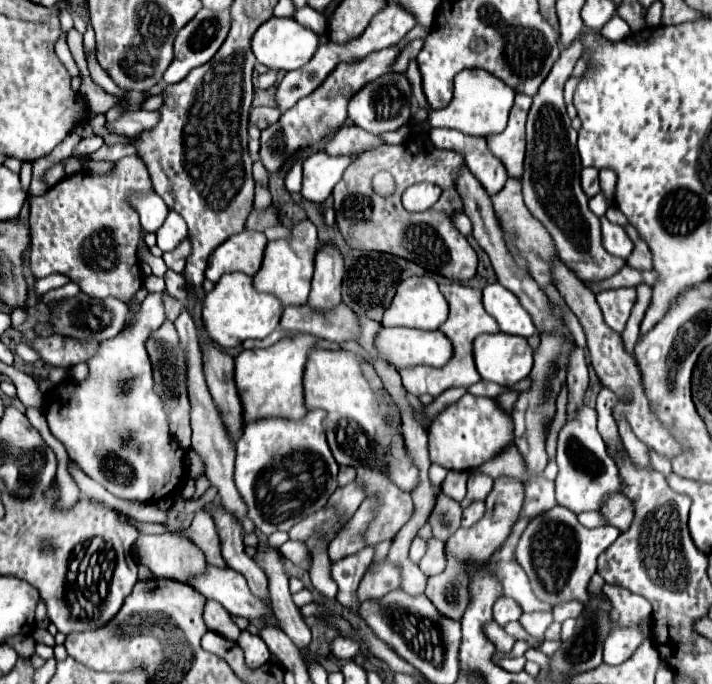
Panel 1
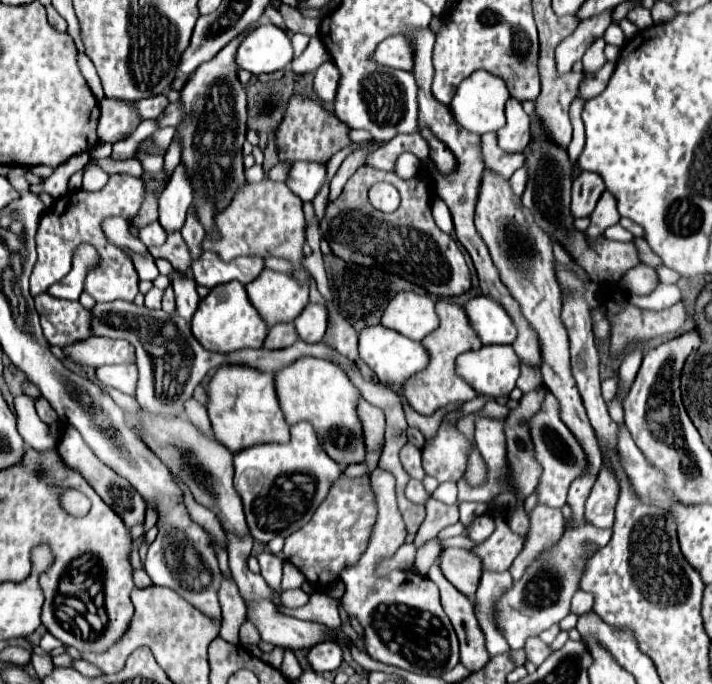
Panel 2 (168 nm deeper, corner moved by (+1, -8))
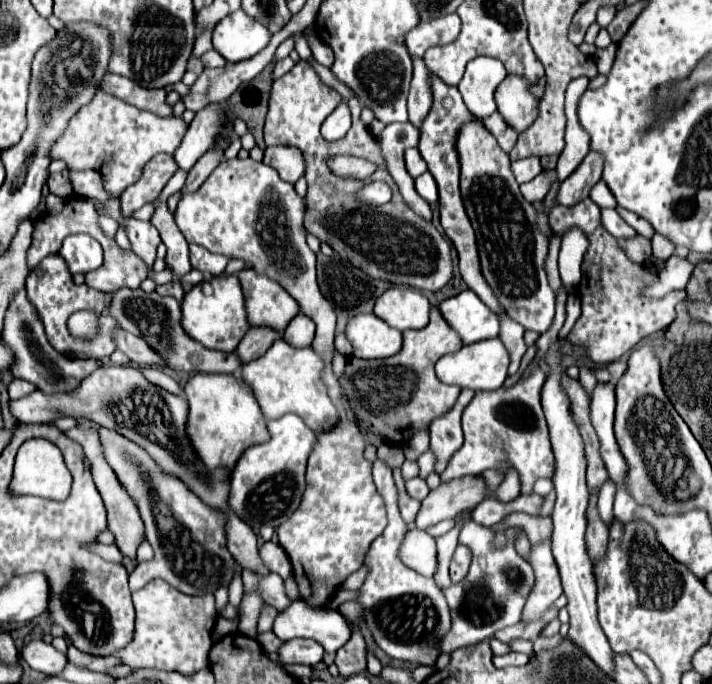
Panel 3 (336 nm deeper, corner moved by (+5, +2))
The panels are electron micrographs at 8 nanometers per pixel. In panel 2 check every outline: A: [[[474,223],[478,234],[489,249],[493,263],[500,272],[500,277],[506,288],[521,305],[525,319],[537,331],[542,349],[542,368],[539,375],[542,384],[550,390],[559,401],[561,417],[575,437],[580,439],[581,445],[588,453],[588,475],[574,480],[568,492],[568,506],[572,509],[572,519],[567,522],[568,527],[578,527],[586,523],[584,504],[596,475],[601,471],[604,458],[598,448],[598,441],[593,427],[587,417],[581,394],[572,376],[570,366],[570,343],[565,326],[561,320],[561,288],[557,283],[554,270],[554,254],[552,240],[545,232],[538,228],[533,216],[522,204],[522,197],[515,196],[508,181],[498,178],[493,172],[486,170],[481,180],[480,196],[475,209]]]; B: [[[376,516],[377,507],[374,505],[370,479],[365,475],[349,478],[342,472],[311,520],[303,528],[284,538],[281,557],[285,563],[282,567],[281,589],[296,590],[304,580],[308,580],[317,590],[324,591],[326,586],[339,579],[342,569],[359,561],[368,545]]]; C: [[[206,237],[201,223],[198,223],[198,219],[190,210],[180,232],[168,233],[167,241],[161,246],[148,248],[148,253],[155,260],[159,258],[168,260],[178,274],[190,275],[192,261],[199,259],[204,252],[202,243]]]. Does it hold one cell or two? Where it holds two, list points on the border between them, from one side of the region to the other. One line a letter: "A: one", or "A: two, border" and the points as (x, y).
A: one
B: two, border (285, 562), (287, 560), (290, 561), (306, 579)
C: two, border (180, 232), (179, 234), (184, 241), (191, 261)

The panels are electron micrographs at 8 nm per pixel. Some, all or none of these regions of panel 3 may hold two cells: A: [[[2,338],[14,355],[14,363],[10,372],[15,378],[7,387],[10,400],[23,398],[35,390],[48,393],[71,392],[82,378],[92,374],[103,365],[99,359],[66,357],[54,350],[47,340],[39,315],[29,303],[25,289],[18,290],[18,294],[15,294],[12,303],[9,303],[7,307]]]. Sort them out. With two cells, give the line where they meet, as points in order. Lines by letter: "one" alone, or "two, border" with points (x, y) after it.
A: two, border (15, 378), (27, 379), (38, 389)

